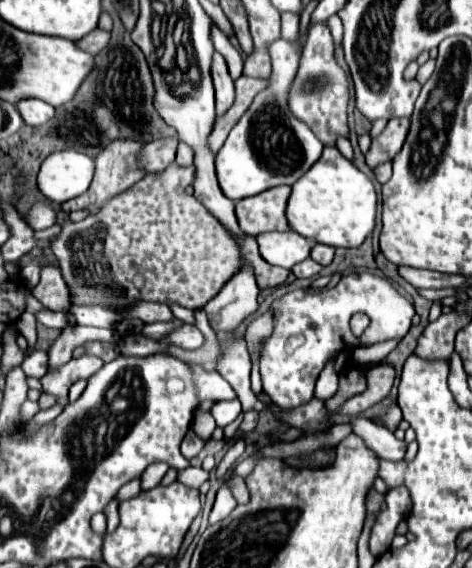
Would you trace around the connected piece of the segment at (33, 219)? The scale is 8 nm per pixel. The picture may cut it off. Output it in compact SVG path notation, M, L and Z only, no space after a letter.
M36 201L28 215L28 225L33 230L46 229L56 223L56 214L48 202Z

